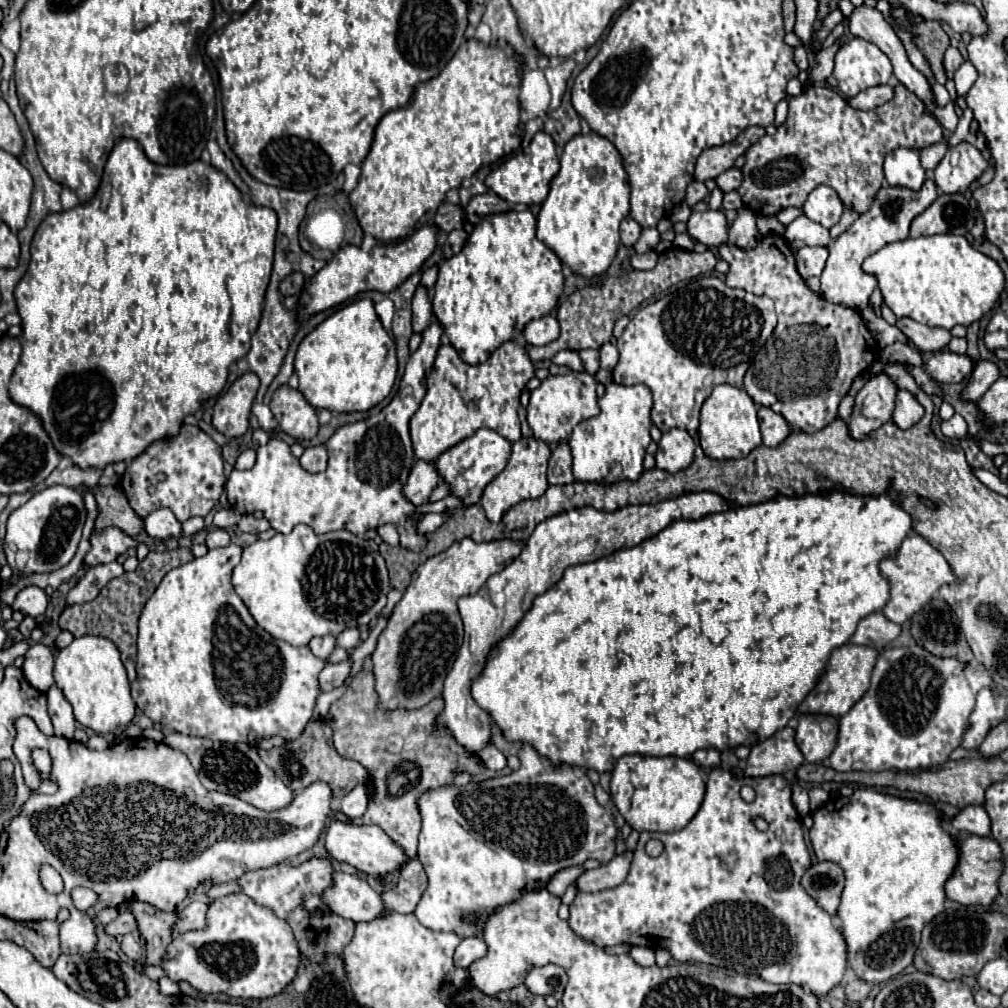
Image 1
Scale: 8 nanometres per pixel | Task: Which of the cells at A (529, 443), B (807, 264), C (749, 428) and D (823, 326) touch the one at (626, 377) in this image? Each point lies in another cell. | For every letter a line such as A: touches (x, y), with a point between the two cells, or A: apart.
A: apart
B: apart
C: touches (708, 397)
D: touches (757, 294)

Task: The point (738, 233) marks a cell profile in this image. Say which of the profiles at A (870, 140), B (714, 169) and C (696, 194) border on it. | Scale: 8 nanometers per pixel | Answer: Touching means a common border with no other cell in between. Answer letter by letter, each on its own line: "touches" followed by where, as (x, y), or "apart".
A: touches (750, 210)
B: apart
C: apart

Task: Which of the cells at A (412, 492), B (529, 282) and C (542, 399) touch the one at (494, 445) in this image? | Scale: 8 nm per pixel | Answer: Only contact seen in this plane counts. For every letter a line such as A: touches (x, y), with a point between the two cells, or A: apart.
A: touches (437, 471)
B: apart
C: apart

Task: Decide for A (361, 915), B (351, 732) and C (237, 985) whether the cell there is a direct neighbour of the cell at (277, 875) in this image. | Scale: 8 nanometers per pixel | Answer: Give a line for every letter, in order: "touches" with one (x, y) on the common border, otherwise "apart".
A: touches (330, 883)
B: apart
C: touches (262, 905)

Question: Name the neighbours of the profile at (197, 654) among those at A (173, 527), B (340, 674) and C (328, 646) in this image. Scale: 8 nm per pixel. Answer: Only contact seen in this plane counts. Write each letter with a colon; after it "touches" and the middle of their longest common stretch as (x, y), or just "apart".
A: apart
B: touches (318, 676)
C: touches (315, 655)

